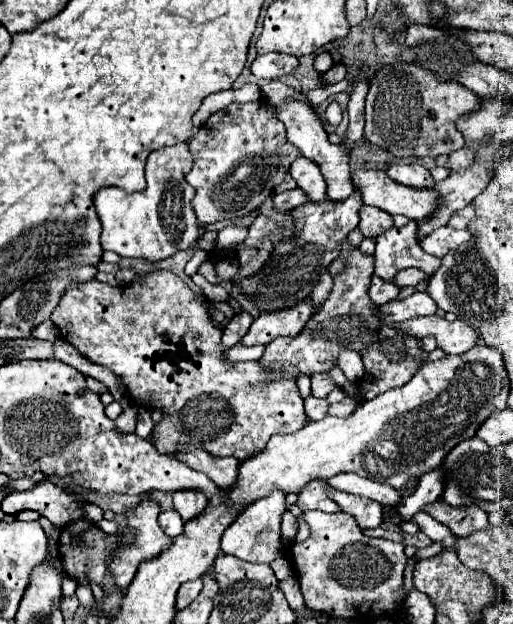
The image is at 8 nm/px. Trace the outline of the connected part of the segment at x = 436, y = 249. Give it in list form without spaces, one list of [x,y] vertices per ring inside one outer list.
[[[442,226],[442,228],[436,228],[434,232],[430,232],[428,236],[424,236],[420,240],[420,246],[424,252],[436,256],[436,258],[442,258],[448,250],[454,250],[458,248],[460,244],[468,242],[472,238],[472,234],[468,232],[468,228],[464,230],[456,230],[456,228],[448,228],[448,226]]]

